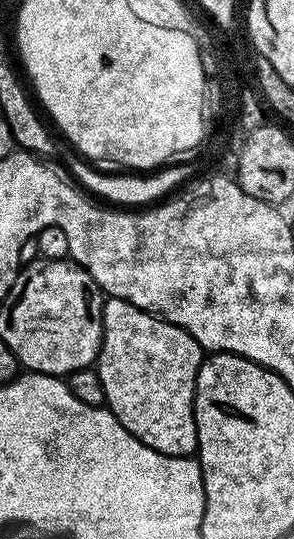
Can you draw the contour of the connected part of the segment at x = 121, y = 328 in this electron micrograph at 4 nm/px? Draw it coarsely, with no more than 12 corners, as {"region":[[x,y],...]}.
{"region":[[106,298],[104,406],[171,457],[197,450],[203,348]]}

